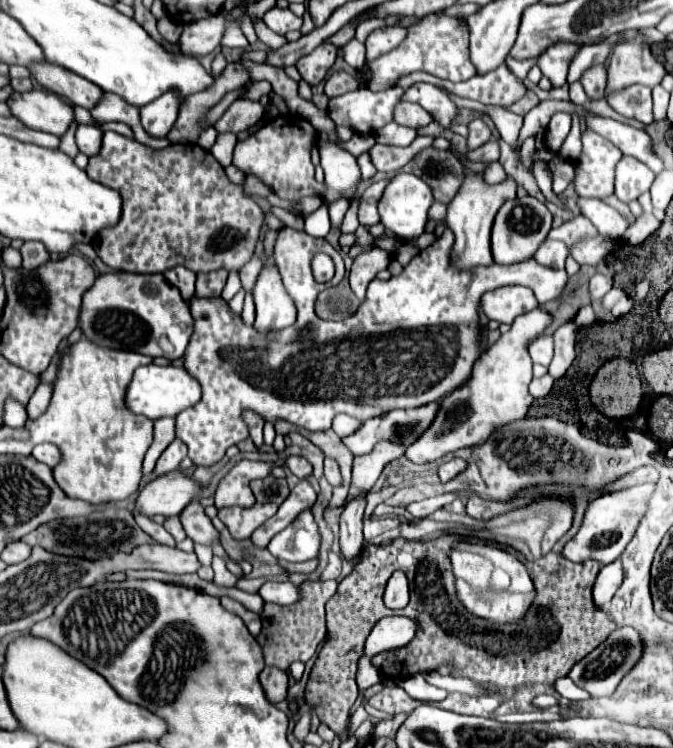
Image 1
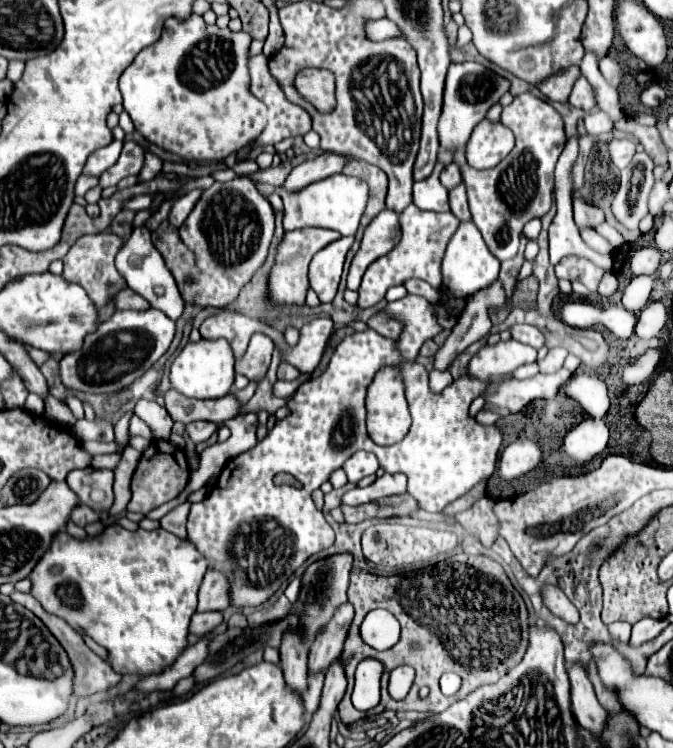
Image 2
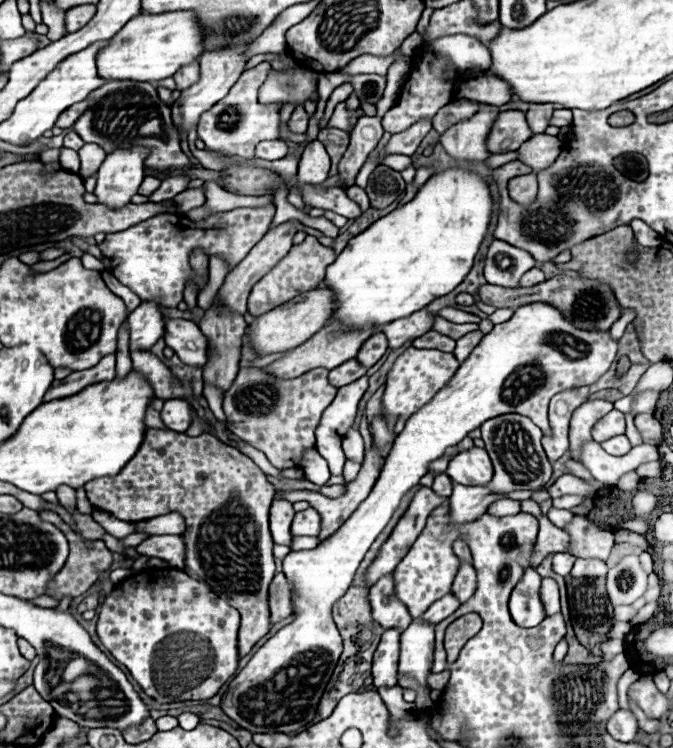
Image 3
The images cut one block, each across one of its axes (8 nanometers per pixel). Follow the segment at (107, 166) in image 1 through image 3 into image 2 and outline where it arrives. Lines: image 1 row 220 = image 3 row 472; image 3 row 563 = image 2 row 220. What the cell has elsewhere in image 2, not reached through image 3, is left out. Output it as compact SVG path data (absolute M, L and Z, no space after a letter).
M238 176L230 182L214 182L204 190L178 234L196 256L196 268L180 288L184 302L202 308L224 308L238 298L240 290L264 264L274 236L274 212L254 182L248 176Z

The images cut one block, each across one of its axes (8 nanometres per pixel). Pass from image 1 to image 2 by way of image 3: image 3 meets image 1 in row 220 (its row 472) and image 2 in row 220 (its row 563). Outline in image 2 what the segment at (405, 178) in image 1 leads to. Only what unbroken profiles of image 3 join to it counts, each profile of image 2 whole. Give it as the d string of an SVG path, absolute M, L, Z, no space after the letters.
M336 174L316 184L310 184L308 188L302 188L300 192L296 192L296 196L288 196L288 192L280 192L280 196L284 200L284 232L316 226L336 230L342 236L354 236L366 210L368 184L356 176Z

